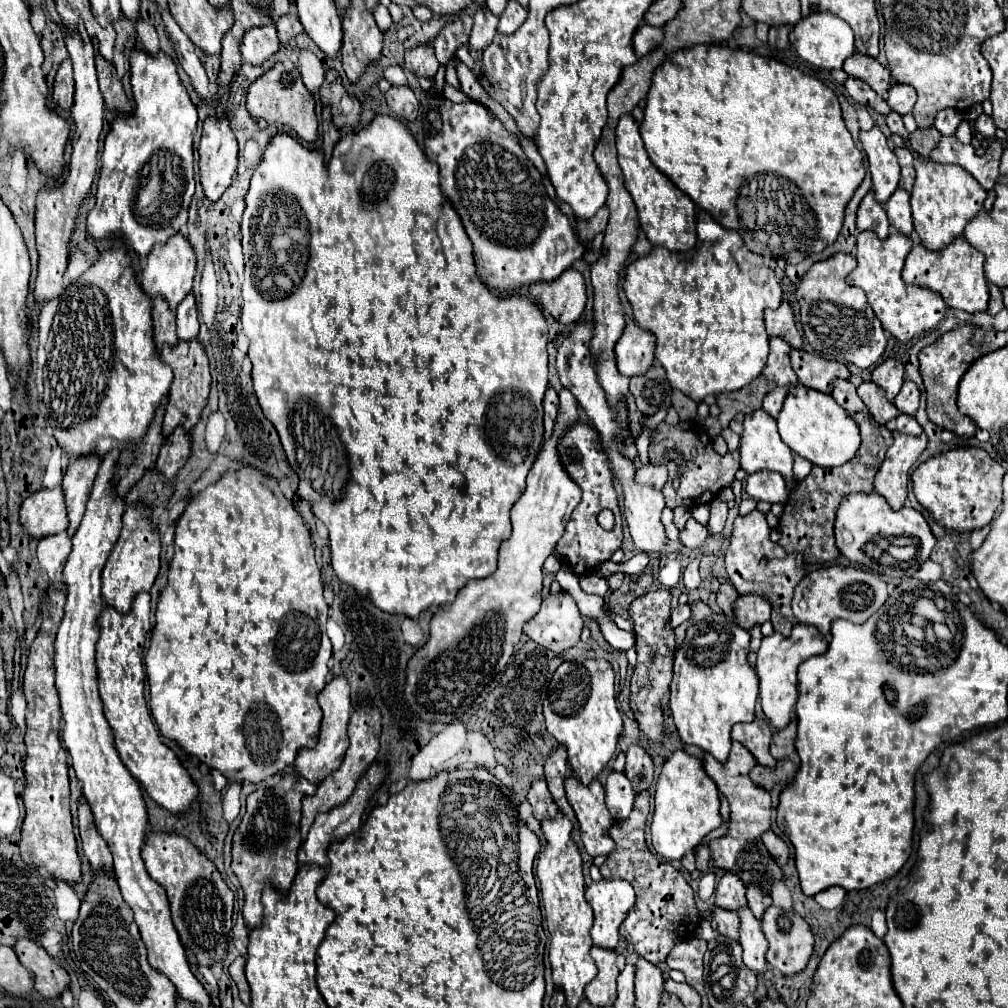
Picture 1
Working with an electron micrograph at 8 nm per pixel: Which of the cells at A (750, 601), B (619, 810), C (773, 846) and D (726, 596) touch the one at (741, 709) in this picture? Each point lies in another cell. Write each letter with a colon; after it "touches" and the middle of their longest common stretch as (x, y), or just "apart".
A: touches (741, 626)
B: apart
C: apart
D: touches (727, 617)

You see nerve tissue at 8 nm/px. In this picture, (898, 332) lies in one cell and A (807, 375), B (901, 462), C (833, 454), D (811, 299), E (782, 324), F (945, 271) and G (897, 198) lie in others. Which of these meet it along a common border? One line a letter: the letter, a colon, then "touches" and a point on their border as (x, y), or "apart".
A: apart
B: apart
C: apart
D: touches (866, 297)
E: apart
F: touches (918, 285)
G: touches (902, 233)

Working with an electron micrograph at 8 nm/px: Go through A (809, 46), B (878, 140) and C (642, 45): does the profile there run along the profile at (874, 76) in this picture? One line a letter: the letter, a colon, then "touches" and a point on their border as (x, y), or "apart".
A: touches (846, 59)
B: apart
C: apart

